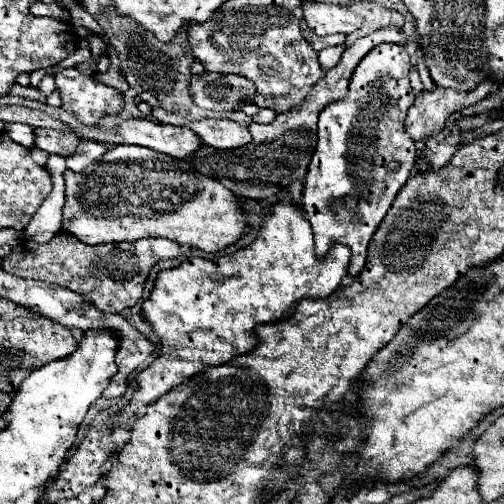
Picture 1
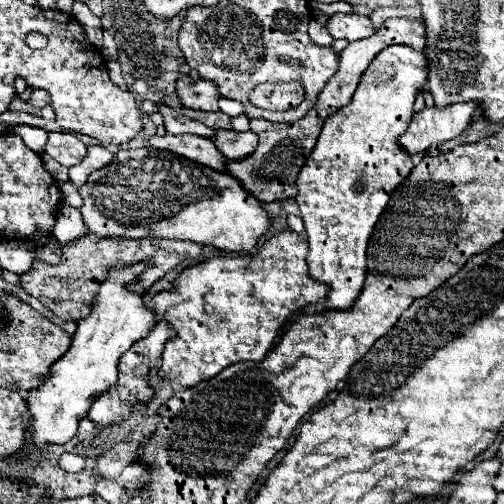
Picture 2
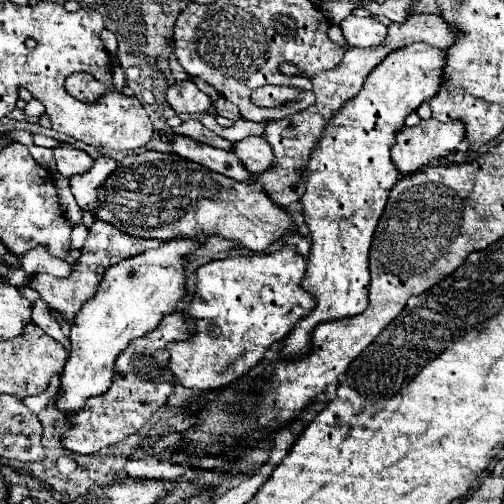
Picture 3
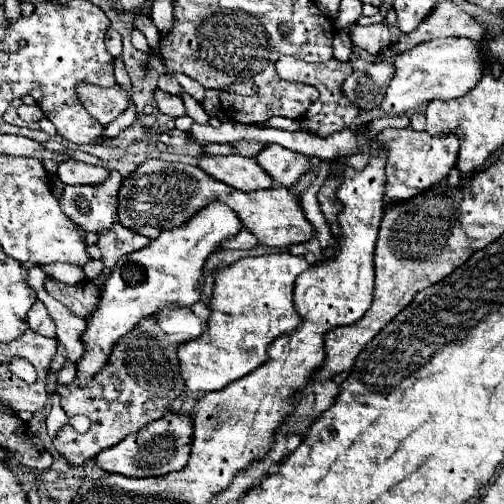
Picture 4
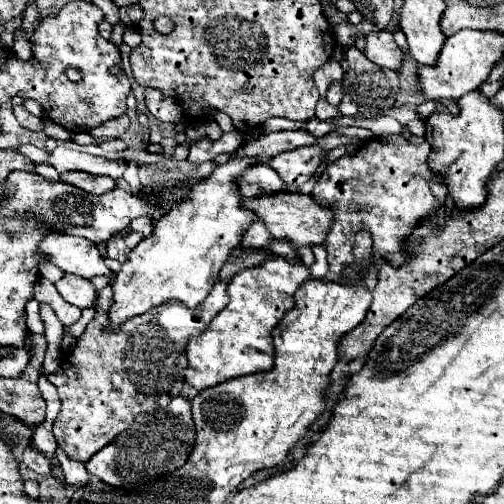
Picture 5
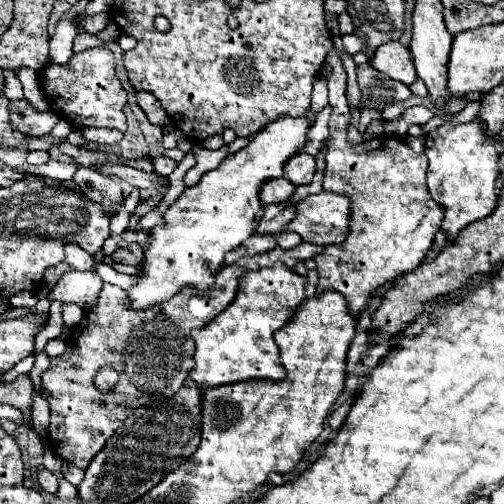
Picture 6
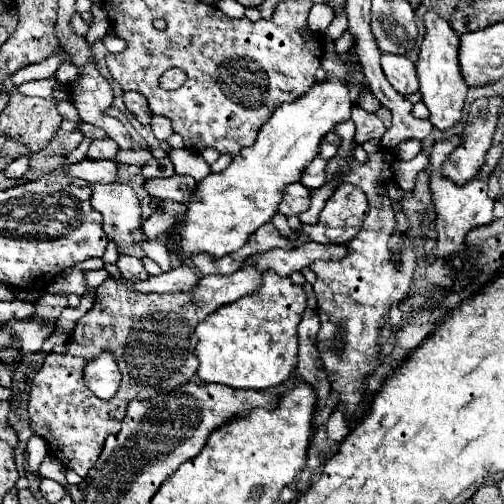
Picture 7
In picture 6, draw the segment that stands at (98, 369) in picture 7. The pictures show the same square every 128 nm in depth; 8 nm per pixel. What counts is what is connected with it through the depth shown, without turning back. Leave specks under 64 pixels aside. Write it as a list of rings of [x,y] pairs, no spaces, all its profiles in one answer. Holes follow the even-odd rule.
[[[108,366],[100,368],[100,374],[94,376],[94,384],[96,384],[96,388],[100,388],[102,392],[112,390],[112,386],[116,386],[116,380],[118,380],[116,370],[114,370],[114,368],[108,368]]]

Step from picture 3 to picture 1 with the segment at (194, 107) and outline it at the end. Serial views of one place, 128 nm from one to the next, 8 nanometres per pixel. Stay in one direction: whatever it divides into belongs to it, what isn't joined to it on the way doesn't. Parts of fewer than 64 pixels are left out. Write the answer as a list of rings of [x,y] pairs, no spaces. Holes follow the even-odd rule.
[[[204,72],[192,78],[190,96],[204,110],[230,112],[252,102],[254,86],[236,74]]]

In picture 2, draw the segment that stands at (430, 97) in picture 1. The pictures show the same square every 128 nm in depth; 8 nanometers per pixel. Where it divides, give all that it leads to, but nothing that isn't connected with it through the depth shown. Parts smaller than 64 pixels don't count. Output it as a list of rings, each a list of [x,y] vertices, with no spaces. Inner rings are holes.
[[[476,102],[452,104],[446,110],[424,108],[420,114],[414,114],[410,128],[400,136],[400,146],[406,154],[426,154],[428,148],[440,146],[464,132],[472,120],[472,112],[478,108]]]

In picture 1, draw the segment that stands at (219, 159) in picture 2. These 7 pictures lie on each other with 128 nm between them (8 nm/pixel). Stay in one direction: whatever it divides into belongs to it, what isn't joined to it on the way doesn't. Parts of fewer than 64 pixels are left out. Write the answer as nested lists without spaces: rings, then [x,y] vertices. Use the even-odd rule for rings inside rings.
[[[130,118],[122,122],[118,126],[118,134],[124,144],[146,146],[172,158],[192,158],[204,144],[190,128],[158,124],[144,118]]]

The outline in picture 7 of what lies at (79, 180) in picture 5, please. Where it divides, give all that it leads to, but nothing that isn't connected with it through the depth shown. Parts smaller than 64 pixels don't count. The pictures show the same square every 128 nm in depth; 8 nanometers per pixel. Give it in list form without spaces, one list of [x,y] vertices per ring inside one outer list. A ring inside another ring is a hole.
[[[118,182],[90,185],[92,188],[91,205],[104,216],[104,232],[116,244],[118,254],[144,258],[146,254],[140,244],[148,242],[148,236],[142,230],[142,210],[140,210],[140,200],[138,200],[136,192],[128,184]],[[130,216],[134,216],[134,218],[130,218]]]

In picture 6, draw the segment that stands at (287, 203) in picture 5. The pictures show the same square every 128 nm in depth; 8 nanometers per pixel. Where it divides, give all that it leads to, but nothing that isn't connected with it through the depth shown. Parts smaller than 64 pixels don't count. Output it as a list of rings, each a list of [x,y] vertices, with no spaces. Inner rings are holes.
[[[320,192],[300,202],[298,214],[286,230],[298,232],[304,242],[318,246],[342,244],[350,232],[350,212],[352,204],[348,196]]]

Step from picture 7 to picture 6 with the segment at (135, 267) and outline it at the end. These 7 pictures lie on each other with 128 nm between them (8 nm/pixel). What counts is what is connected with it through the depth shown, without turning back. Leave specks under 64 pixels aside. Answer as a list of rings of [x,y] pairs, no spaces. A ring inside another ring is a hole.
[[[130,244],[128,248],[118,248],[112,254],[112,260],[116,264],[130,264],[130,266],[140,266],[142,264],[142,248],[138,244]]]

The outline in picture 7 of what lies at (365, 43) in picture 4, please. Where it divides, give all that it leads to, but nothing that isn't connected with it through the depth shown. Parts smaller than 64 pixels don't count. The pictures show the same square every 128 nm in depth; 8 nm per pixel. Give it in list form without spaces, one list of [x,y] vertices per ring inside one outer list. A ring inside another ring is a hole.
[[[382,54],[382,68],[388,76],[388,82],[394,86],[396,92],[402,96],[418,92],[418,76],[414,64],[406,56],[394,56],[394,54]]]

